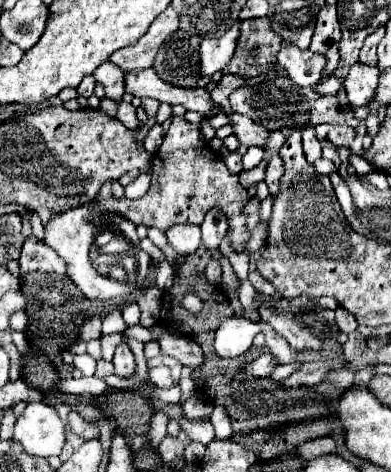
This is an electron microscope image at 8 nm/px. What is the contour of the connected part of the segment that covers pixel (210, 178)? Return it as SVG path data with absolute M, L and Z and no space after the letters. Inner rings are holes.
M172 115L170 121L172 123L164 135L164 143L152 157L154 173L152 173L148 193L136 200L126 197L118 199L114 195L108 195L108 197L98 195L90 209L88 221L94 221L98 213L116 213L132 223L142 223L146 227L156 227L160 231L166 231L168 227L178 223L200 225L206 211L218 205L230 219L228 237L230 247L236 253L244 253L246 243L250 239L250 231L246 229L246 221L242 213L244 205L250 201L248 191L240 185L238 175L230 173L222 157L216 155L210 149L210 145L202 139L200 125L192 125L184 117L176 117L176 115ZM186 157L190 157L190 161Z

